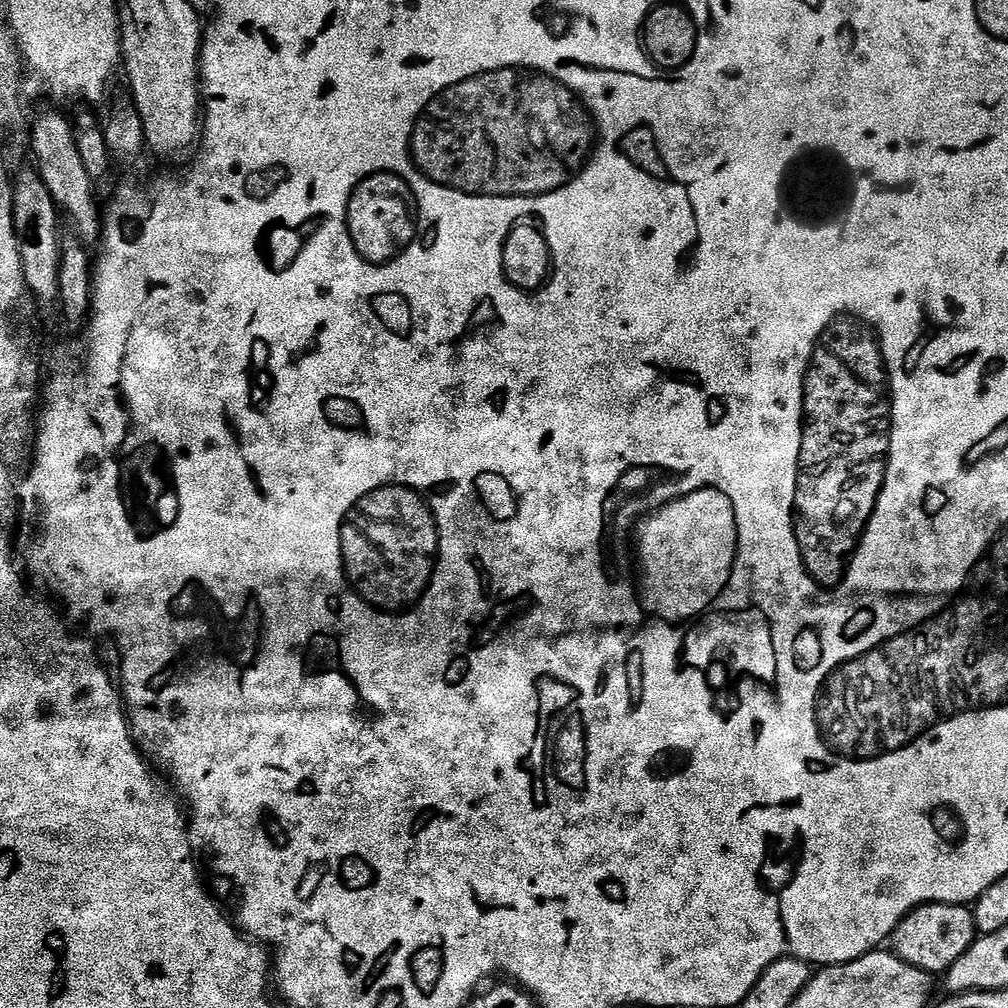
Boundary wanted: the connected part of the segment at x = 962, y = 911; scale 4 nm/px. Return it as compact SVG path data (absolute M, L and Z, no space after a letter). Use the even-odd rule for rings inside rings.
M923 904L908 913L890 937L891 951L910 966L918 966L929 974L947 973L948 967L977 939L976 919L967 907L958 904Z

